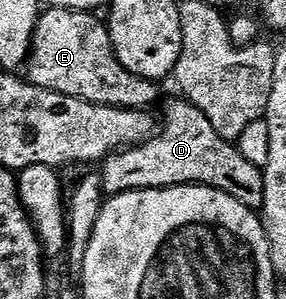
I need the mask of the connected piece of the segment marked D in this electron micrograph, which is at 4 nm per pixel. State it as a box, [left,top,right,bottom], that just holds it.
[102,101,264,211]

